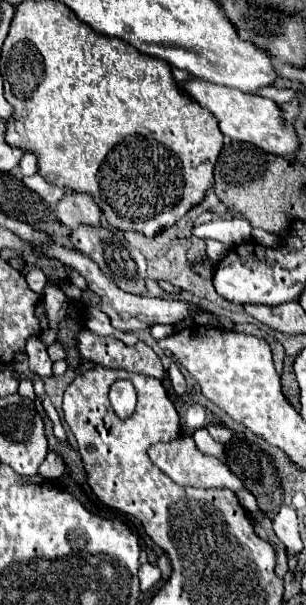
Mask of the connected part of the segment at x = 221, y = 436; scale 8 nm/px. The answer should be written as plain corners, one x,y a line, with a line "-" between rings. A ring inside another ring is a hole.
209,424
207,428
209,428
211,436
215,438
215,442
221,442
221,444
229,442
229,440
231,440
231,436
233,436
233,432
231,432
231,430
227,430
227,428
225,428
225,426
221,426
221,424

